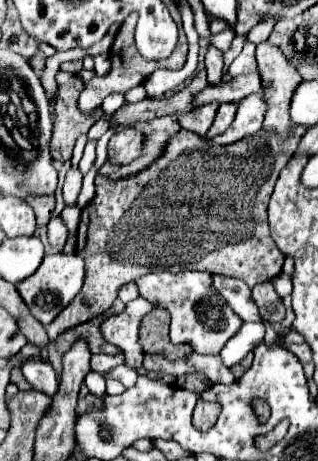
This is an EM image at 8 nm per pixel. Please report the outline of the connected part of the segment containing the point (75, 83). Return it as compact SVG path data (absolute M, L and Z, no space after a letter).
M61 72L57 74L57 94L53 98L53 134L50 142L50 152L53 159L57 160L57 150L59 150L59 160L71 160L71 150L75 145L75 140L79 134L85 134L95 120L99 120L101 110L97 110L91 116L83 116L77 108L77 96L83 90L81 80L75 74Z

